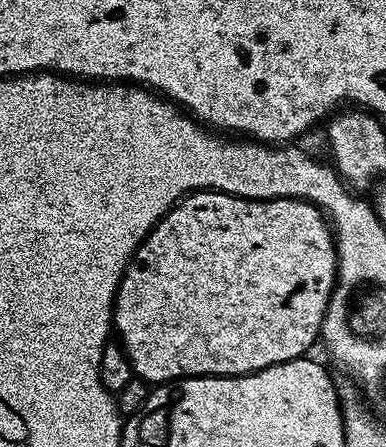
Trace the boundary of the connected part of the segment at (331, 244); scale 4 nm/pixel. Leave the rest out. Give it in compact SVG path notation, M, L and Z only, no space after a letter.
M193 191L183 196L159 224L143 238L143 244L135 250L135 257L127 264L119 291L115 295L113 327L119 336L118 342L127 352L131 370L148 385L169 383L184 377L197 375L252 375L266 367L285 361L302 359L320 338L323 318L327 316L327 306L331 292L336 285L335 240L332 228L322 211L306 199L242 199L220 191Z

